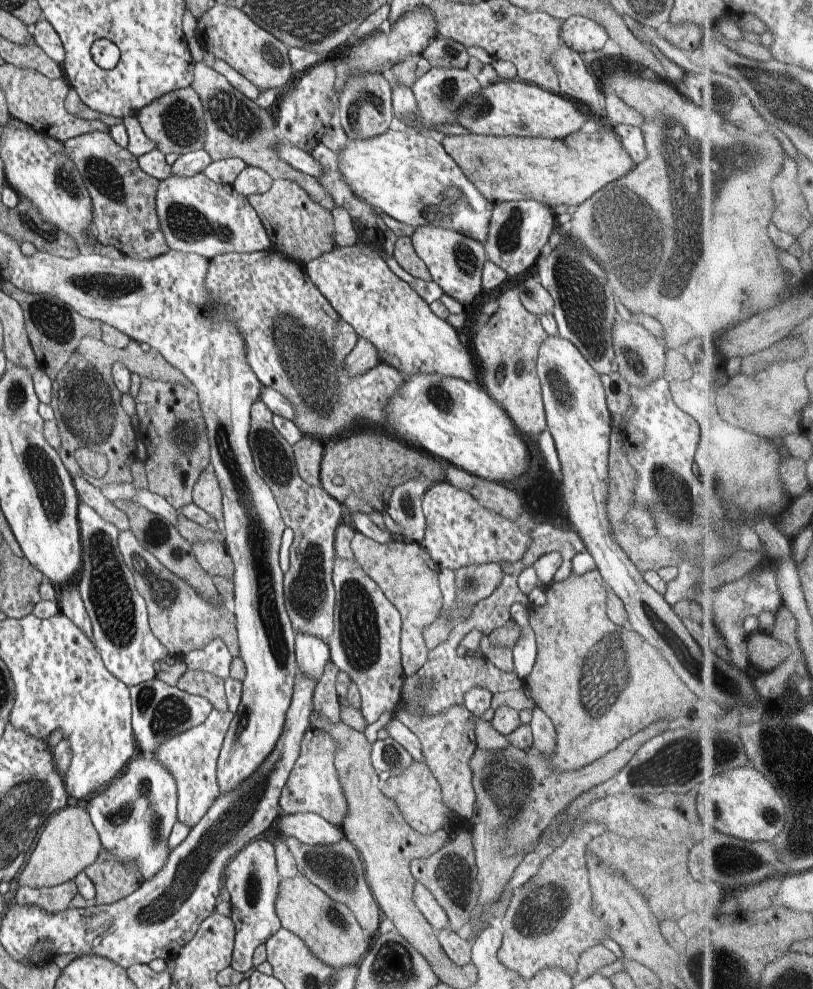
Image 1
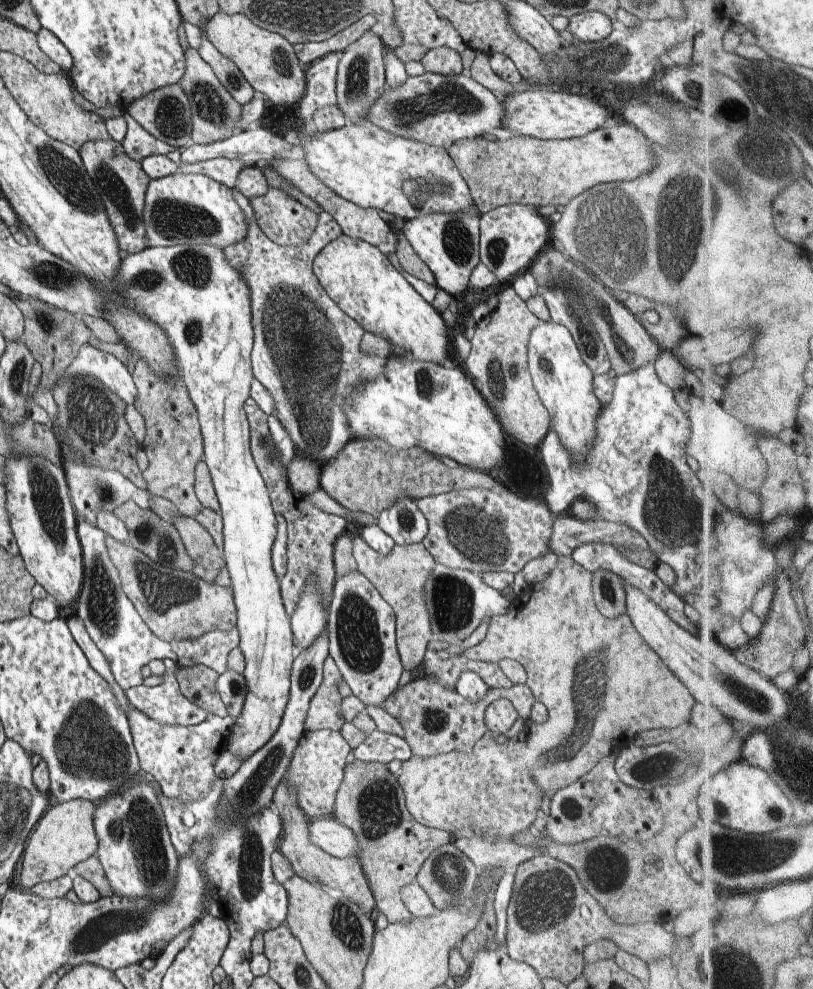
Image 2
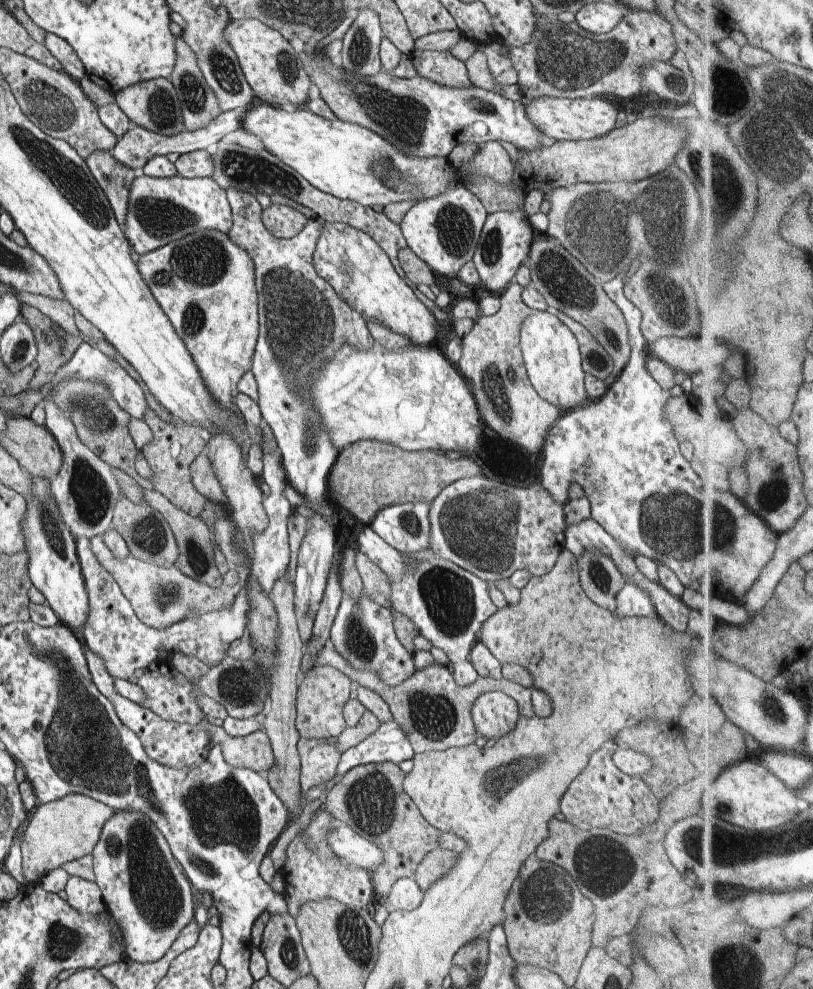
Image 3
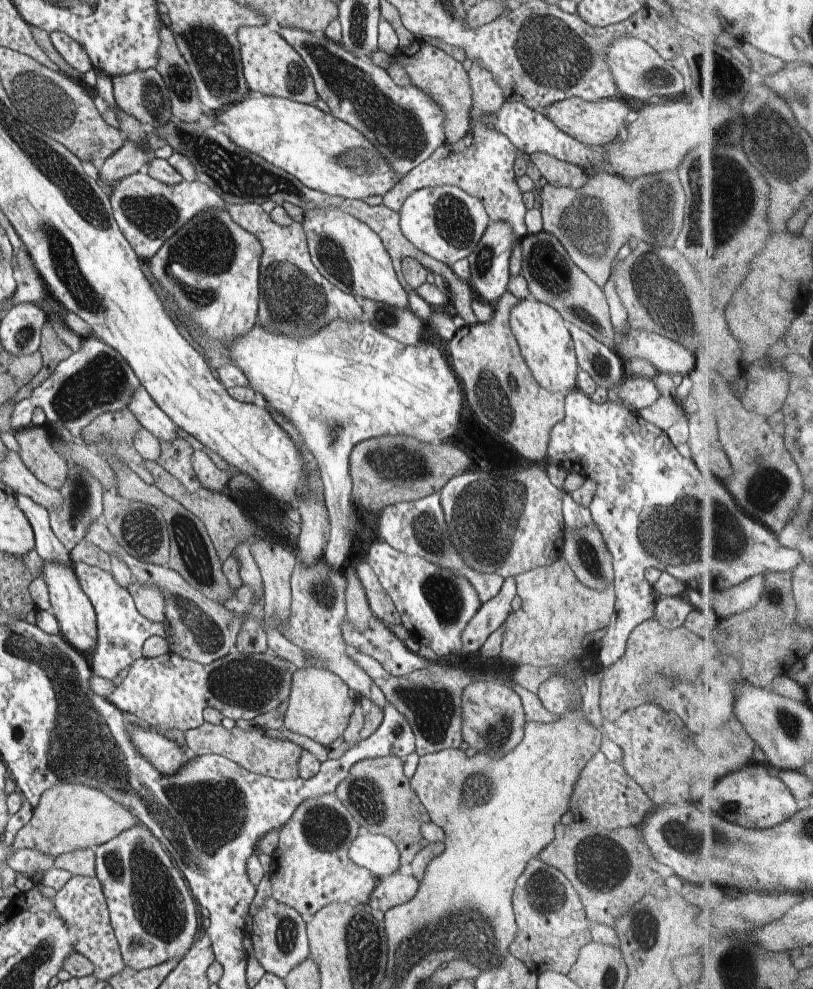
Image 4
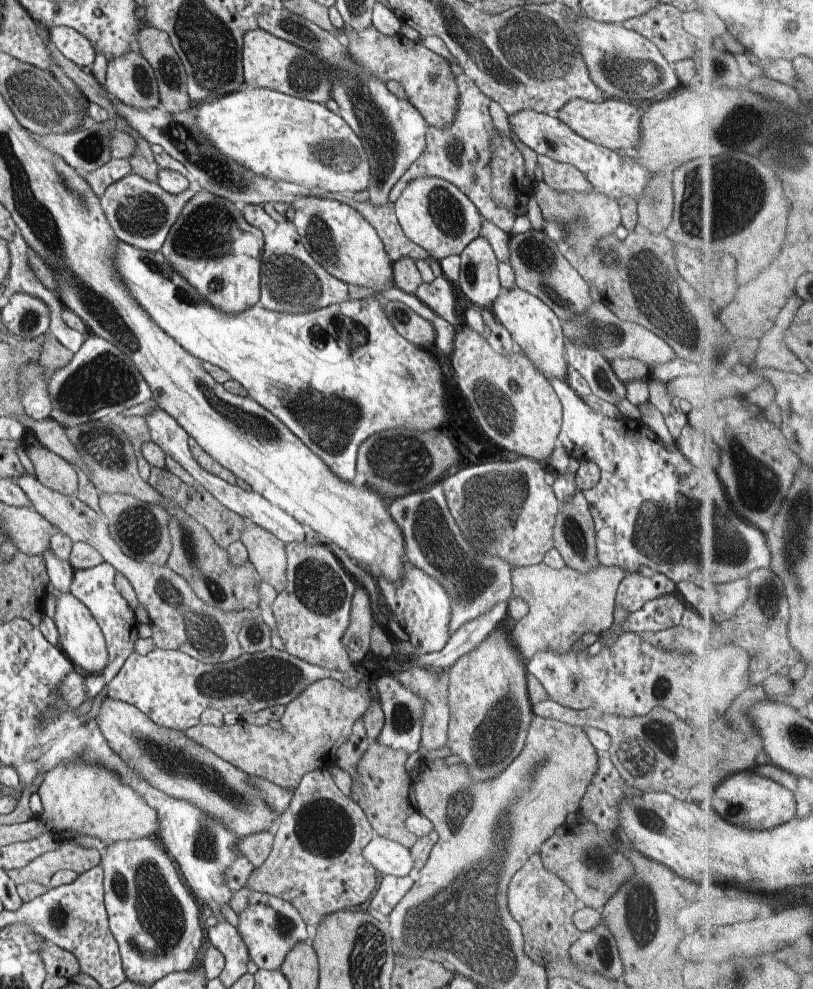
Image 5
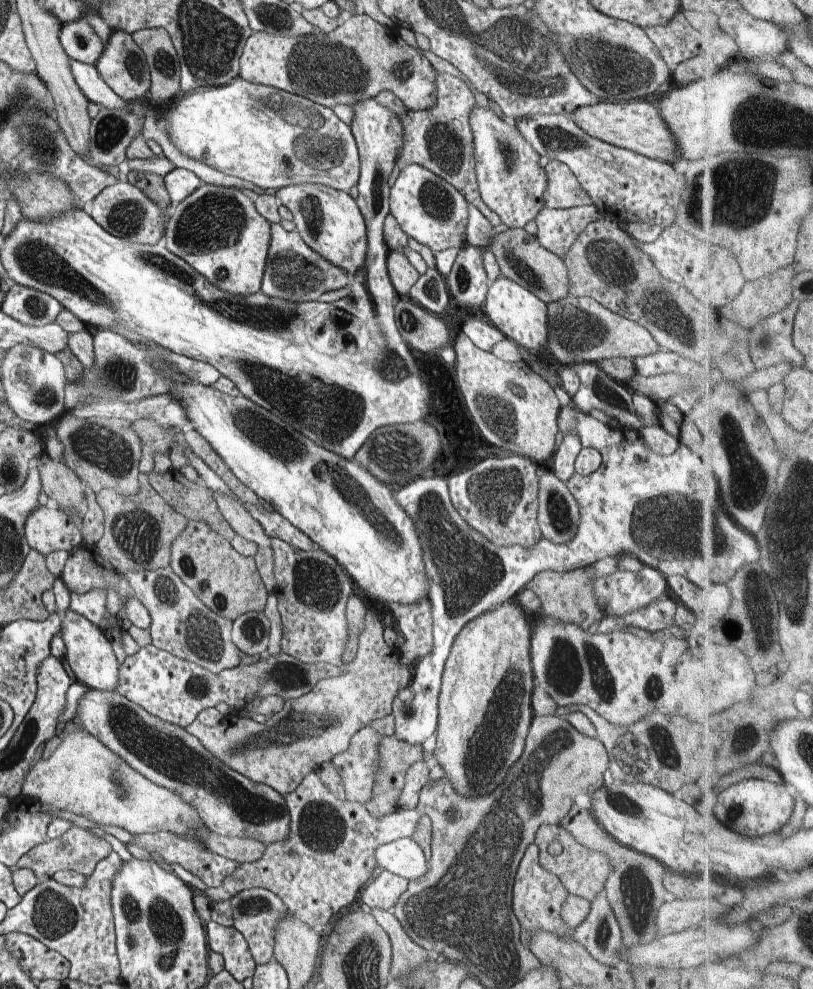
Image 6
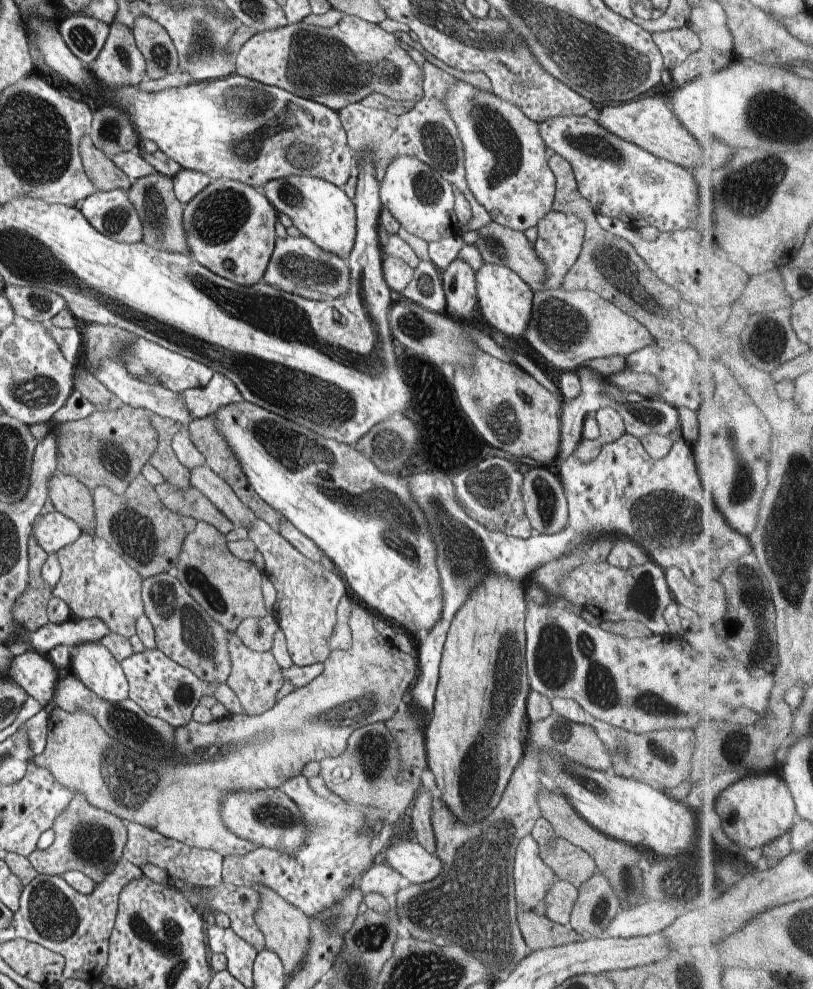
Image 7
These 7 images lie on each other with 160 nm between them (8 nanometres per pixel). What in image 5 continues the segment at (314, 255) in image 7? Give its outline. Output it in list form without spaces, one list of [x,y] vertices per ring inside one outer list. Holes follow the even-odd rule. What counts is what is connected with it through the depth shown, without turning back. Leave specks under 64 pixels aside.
[[[245,205],[241,207],[242,216],[248,224],[259,228],[265,236],[261,256],[261,285],[259,303],[269,311],[299,315],[346,302],[348,285],[334,278],[322,268],[301,243],[301,236],[292,221],[278,222],[261,207]]]

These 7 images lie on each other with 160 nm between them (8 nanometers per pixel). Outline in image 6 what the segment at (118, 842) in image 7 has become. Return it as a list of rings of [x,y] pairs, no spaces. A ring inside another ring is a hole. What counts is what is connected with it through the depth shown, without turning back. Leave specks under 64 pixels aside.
[[[72,824],[62,836],[32,848],[15,864],[14,868],[32,870],[40,883],[52,879],[58,871],[63,870],[76,871],[85,877],[90,876],[95,866],[112,852],[112,848],[106,839],[97,837],[90,829]]]

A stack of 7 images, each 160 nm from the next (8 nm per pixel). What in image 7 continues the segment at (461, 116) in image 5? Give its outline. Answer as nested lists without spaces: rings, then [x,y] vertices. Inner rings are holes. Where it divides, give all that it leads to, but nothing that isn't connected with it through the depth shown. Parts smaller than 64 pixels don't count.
[[[426,61],[421,68],[424,75],[423,97],[407,113],[397,116],[388,111],[371,109],[361,102],[352,103],[337,112],[347,134],[347,143],[354,152],[355,159],[360,160],[364,155],[370,155],[372,159],[373,156],[375,177],[379,183],[386,174],[386,167],[393,160],[404,155],[416,157],[424,164],[432,166],[438,171],[438,174],[442,175],[442,178],[448,180],[450,184],[454,184],[454,188],[466,197],[473,212],[472,219],[466,228],[470,231],[479,231],[493,220],[486,208],[475,199],[468,186],[465,177],[463,144],[454,119],[443,105],[445,94],[457,82],[457,79],[429,61]]]

